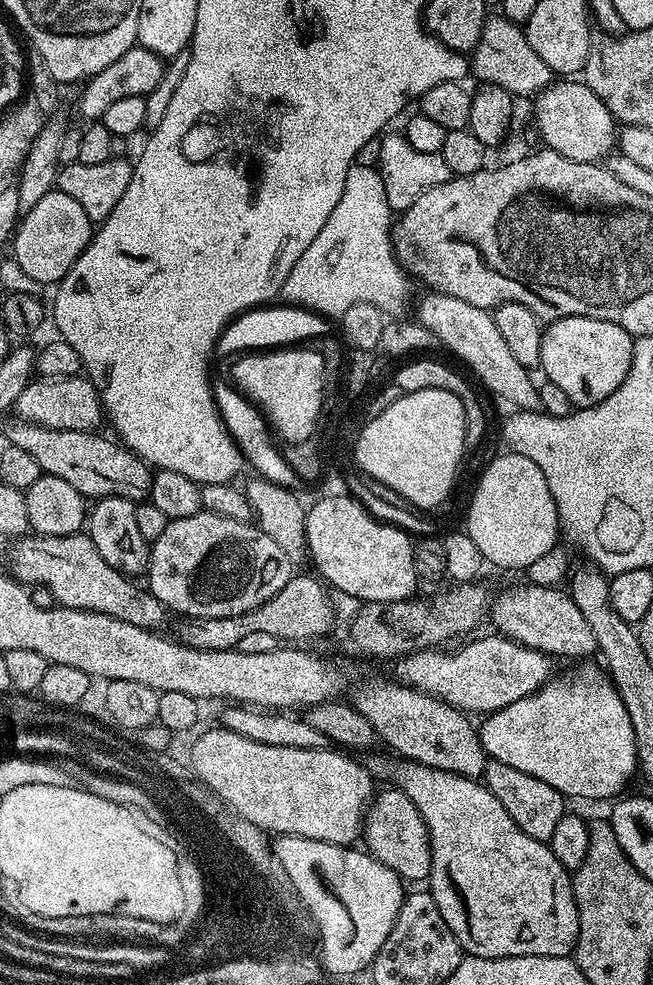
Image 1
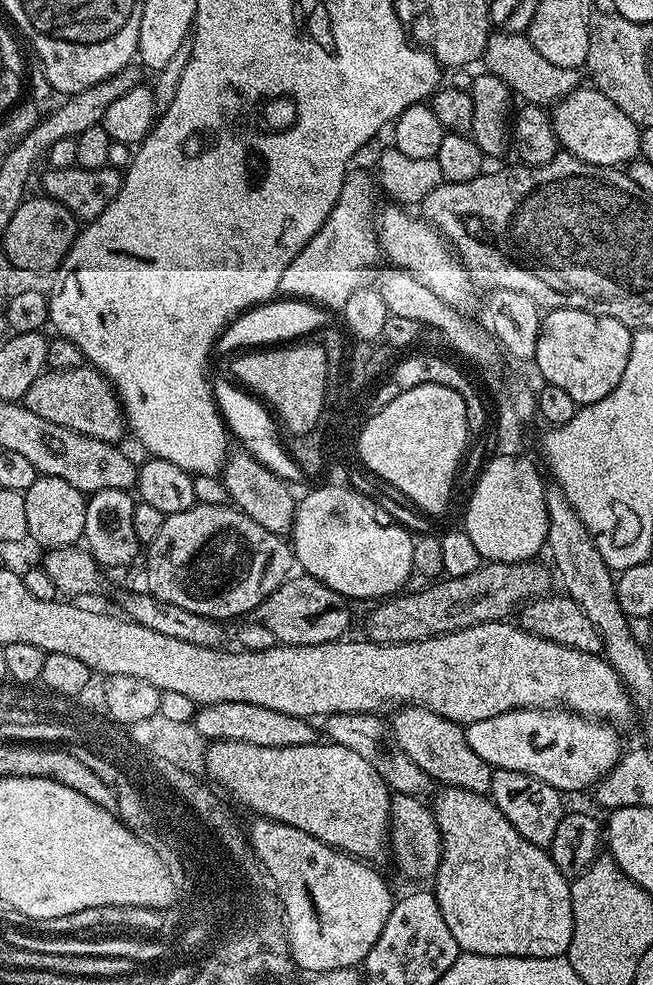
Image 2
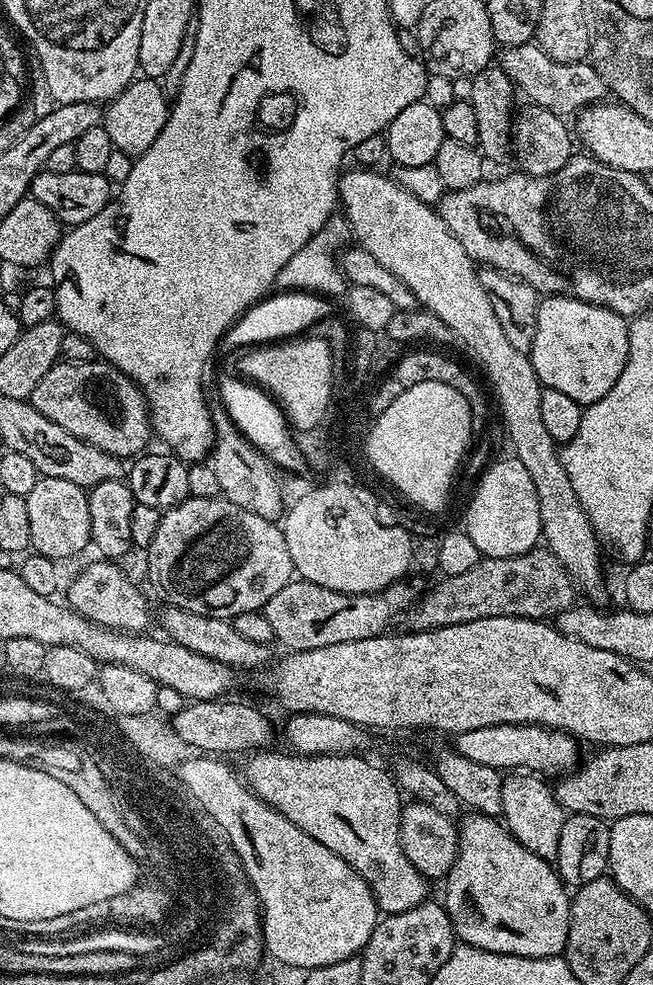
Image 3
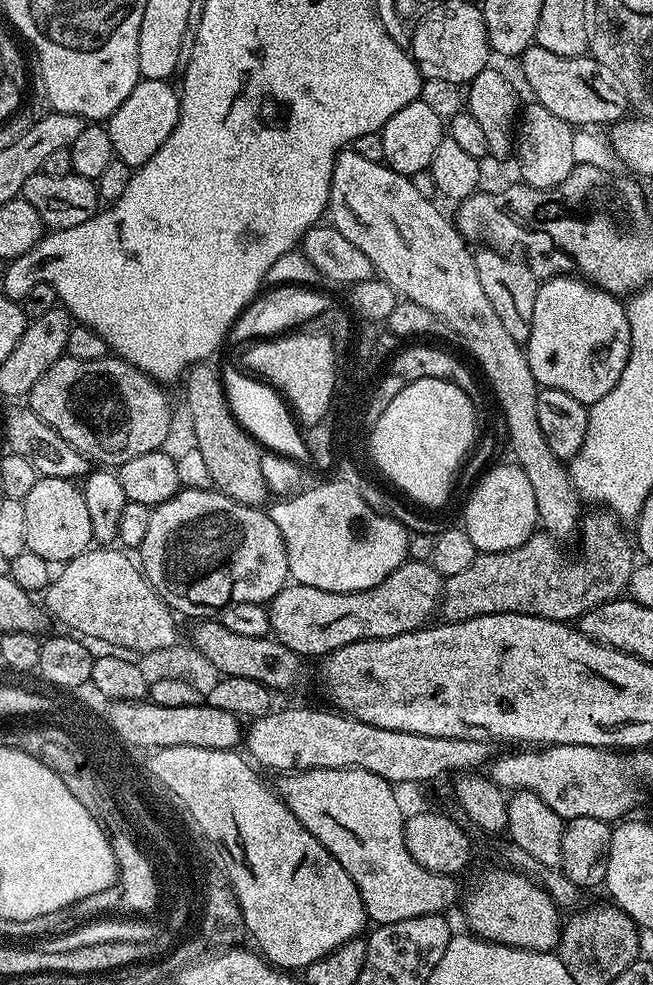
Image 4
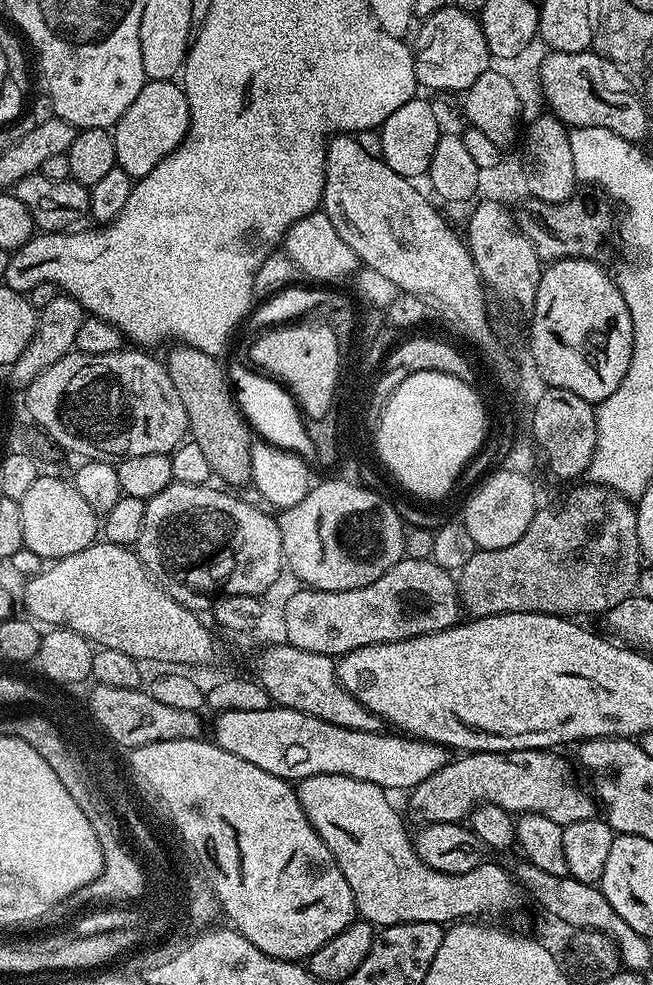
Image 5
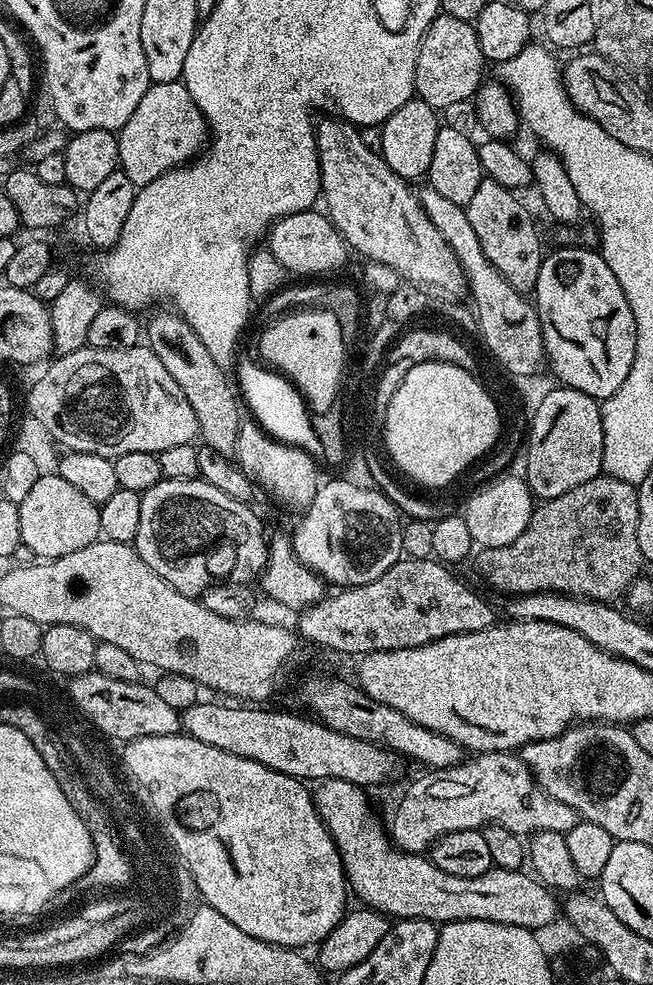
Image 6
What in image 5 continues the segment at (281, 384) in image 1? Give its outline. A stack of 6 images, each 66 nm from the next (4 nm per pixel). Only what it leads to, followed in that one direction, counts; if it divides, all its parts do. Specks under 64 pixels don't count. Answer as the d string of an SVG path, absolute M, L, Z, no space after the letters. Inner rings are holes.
M293 322L261 331L257 335L260 337L253 342L247 359L253 369L267 374L285 386L289 394L296 400L301 413L309 421L314 421L322 418L322 410L328 407L328 396L335 394L336 363L342 359L340 354L341 345L338 342L338 338L334 338L334 330L330 330L328 324L323 322L315 322L316 324L304 323L308 322Z

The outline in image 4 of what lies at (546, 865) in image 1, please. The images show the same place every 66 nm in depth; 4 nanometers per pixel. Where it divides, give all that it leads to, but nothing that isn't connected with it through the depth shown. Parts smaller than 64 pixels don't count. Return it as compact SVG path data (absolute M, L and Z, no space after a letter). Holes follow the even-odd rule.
M500 866L497 872L484 876L480 896L472 896L464 908L464 920L481 940L493 940L515 948L551 952L560 943L562 912L546 889L528 874Z

